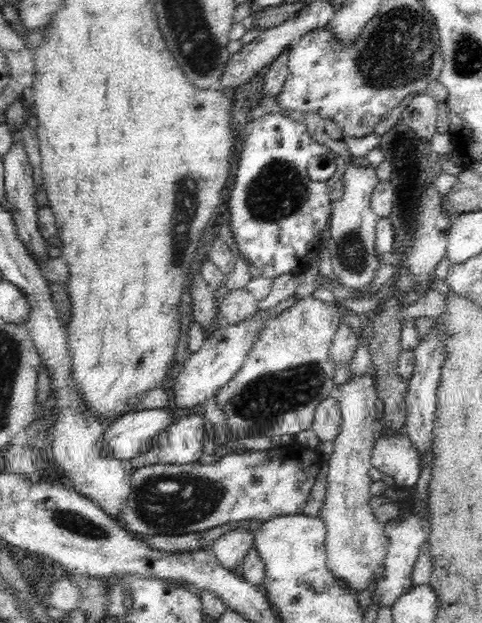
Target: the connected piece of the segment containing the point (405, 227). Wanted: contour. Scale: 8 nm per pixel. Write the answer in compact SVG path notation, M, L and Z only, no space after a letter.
M398 121L388 132L381 136L381 142L378 146L385 155L385 163L392 166L392 174L390 182L395 187L396 204L393 207L391 216L389 216L391 224L395 231L395 240L392 244L392 250L402 248L404 252L404 261L400 264L400 268L405 268L407 263L405 258L409 256L409 250L413 246L413 238L415 238L415 228L417 228L417 214L419 214L419 198L423 194L423 190L427 186L434 183L434 179L439 174L444 174L442 165L442 156L433 152L433 146L429 141L417 137L413 130Z

